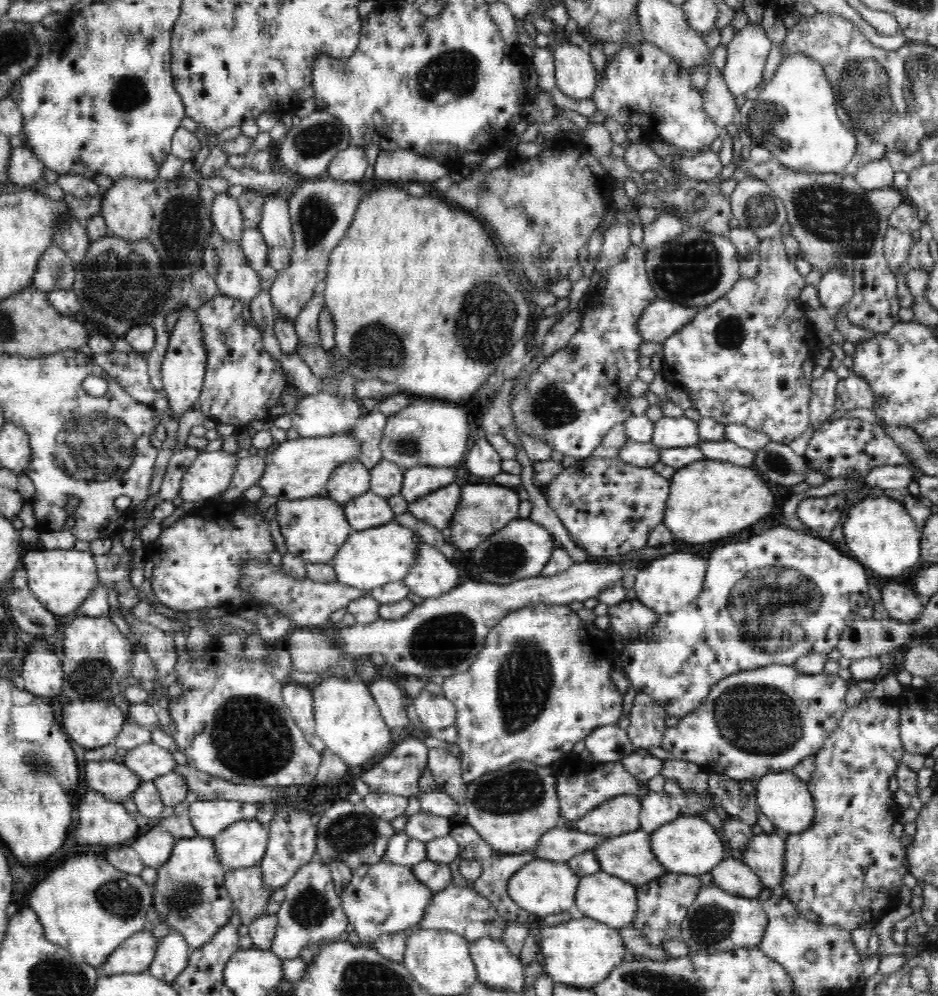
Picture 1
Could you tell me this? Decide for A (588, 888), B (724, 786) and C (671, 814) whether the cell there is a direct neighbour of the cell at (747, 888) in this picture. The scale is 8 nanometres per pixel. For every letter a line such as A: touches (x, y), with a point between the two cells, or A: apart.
A: apart
B: apart
C: apart

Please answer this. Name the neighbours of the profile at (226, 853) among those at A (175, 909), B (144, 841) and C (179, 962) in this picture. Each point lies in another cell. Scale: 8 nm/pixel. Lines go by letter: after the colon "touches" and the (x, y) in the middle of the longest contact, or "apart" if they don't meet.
A: touches (216, 855)
B: apart
C: apart

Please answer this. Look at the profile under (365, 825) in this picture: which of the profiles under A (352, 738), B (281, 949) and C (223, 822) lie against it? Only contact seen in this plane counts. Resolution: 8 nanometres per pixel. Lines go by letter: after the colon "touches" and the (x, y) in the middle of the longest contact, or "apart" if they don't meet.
A: apart
B: touches (320, 859)
C: apart

